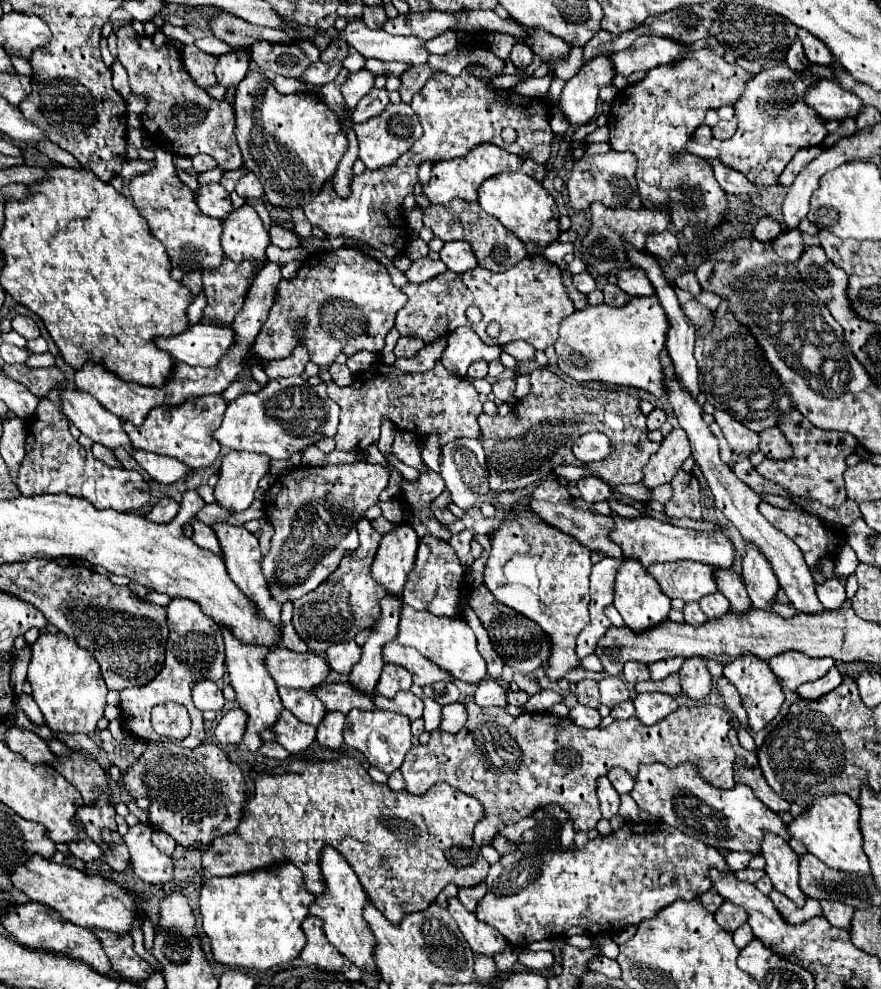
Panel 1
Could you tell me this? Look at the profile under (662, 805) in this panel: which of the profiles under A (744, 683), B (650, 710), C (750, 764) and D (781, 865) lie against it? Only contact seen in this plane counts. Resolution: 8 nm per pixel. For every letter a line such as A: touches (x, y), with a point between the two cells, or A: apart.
A: apart
B: apart
C: touches (757, 797)
D: touches (775, 835)

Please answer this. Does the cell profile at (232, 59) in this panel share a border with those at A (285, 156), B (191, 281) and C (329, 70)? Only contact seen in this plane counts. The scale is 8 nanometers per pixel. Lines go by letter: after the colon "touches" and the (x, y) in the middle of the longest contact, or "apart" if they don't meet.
A: touches (242, 79)
B: apart
C: apart

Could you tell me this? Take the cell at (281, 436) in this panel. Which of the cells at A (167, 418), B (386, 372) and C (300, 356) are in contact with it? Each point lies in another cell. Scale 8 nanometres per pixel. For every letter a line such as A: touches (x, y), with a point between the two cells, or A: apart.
A: touches (218, 427)
B: touches (337, 407)
C: touches (285, 376)

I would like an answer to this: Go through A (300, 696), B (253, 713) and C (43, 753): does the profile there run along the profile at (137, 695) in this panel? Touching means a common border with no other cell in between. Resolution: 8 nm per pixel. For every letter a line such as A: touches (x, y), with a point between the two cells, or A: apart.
A: apart
B: touches (224, 648)
C: apart

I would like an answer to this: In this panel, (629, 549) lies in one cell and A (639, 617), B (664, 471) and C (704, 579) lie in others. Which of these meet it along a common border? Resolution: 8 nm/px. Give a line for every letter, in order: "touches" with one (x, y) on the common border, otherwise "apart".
A: touches (638, 560)
B: apart
C: touches (684, 559)

